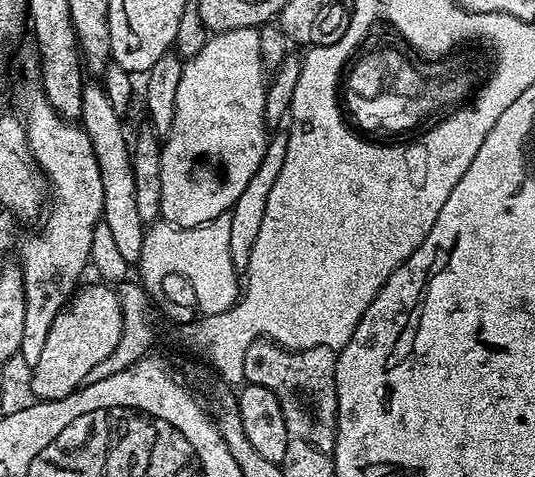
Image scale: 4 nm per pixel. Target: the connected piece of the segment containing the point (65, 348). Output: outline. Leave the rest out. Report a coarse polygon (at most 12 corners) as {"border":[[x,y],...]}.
{"border":[[83,286],[32,368],[37,400],[75,393],[118,345],[115,290]]}

